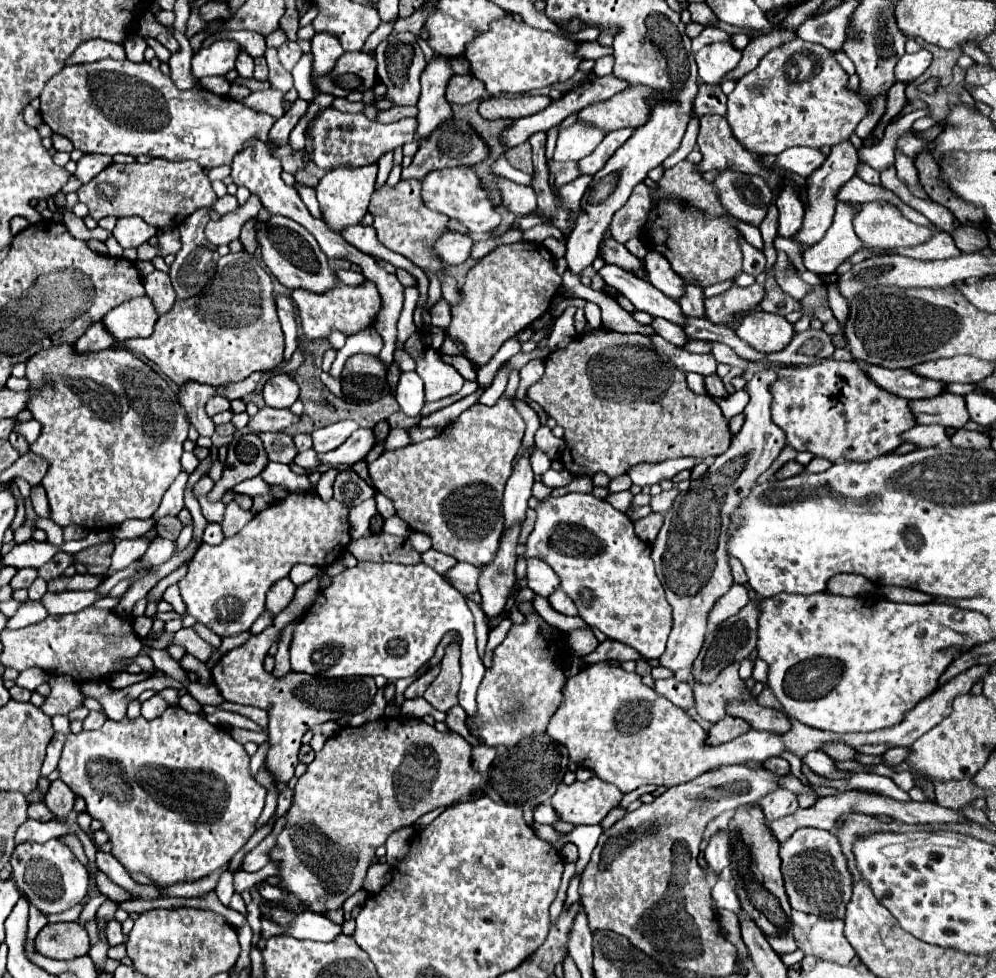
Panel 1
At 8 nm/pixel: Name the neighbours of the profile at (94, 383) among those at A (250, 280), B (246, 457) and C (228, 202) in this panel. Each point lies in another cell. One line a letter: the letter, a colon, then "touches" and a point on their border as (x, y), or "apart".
A: touches (130, 350)
B: apart
C: apart

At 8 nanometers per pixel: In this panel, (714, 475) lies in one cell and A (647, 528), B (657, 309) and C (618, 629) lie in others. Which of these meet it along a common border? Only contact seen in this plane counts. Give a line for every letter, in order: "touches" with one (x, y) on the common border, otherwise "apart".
A: touches (659, 530)
B: apart
C: touches (665, 597)

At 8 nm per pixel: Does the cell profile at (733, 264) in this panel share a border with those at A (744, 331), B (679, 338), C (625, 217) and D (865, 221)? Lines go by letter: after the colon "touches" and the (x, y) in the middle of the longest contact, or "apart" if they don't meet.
A: apart
B: apart
C: touches (648, 209)
D: apart

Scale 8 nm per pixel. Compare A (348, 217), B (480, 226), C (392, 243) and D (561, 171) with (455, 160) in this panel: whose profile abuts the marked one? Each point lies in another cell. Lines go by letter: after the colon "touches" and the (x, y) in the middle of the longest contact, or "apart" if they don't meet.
A: apart
B: touches (446, 167)
C: touches (411, 178)
D: apart

